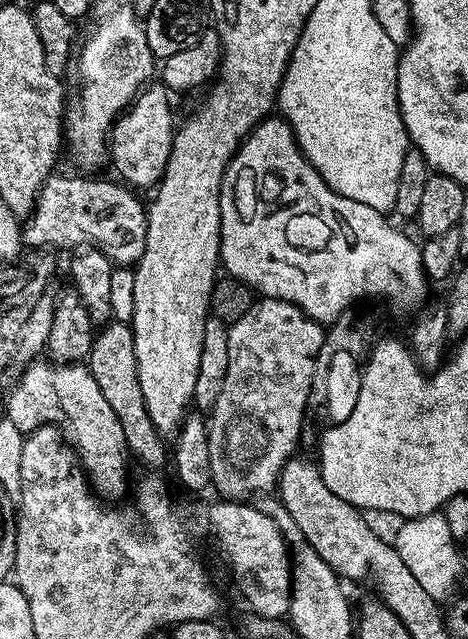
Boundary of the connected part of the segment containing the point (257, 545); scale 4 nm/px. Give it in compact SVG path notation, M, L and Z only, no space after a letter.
M216 500L212 507L208 510L208 522L212 525L212 534L216 538L220 538L220 546L224 549L224 554L228 557L228 562L232 565L232 574L236 577L236 582L240 585L240 594L248 601L248 610L257 614L259 618L278 618L283 619L288 613L288 601L292 598L292 572L290 569L290 546L285 542L284 535L280 533L279 528L274 524L274 520L263 514L255 505L247 506L249 503L244 500Z

